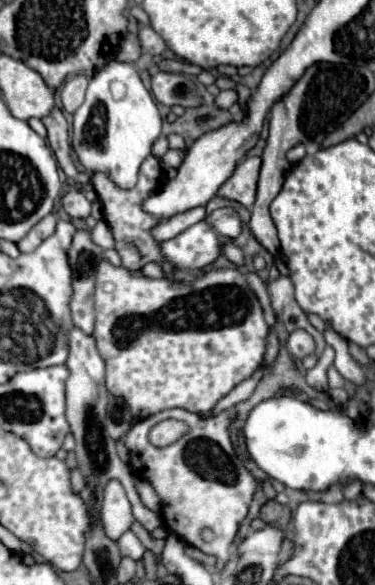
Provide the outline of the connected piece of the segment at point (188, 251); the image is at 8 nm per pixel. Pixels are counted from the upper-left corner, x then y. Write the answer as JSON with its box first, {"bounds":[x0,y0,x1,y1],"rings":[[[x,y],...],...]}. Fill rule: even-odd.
{"bounds":[161,221,221,269],"rings":[[[199,221],[179,233],[177,237],[161,243],[163,257],[173,263],[175,269],[203,269],[217,261],[221,245],[217,233],[205,221]]]}

